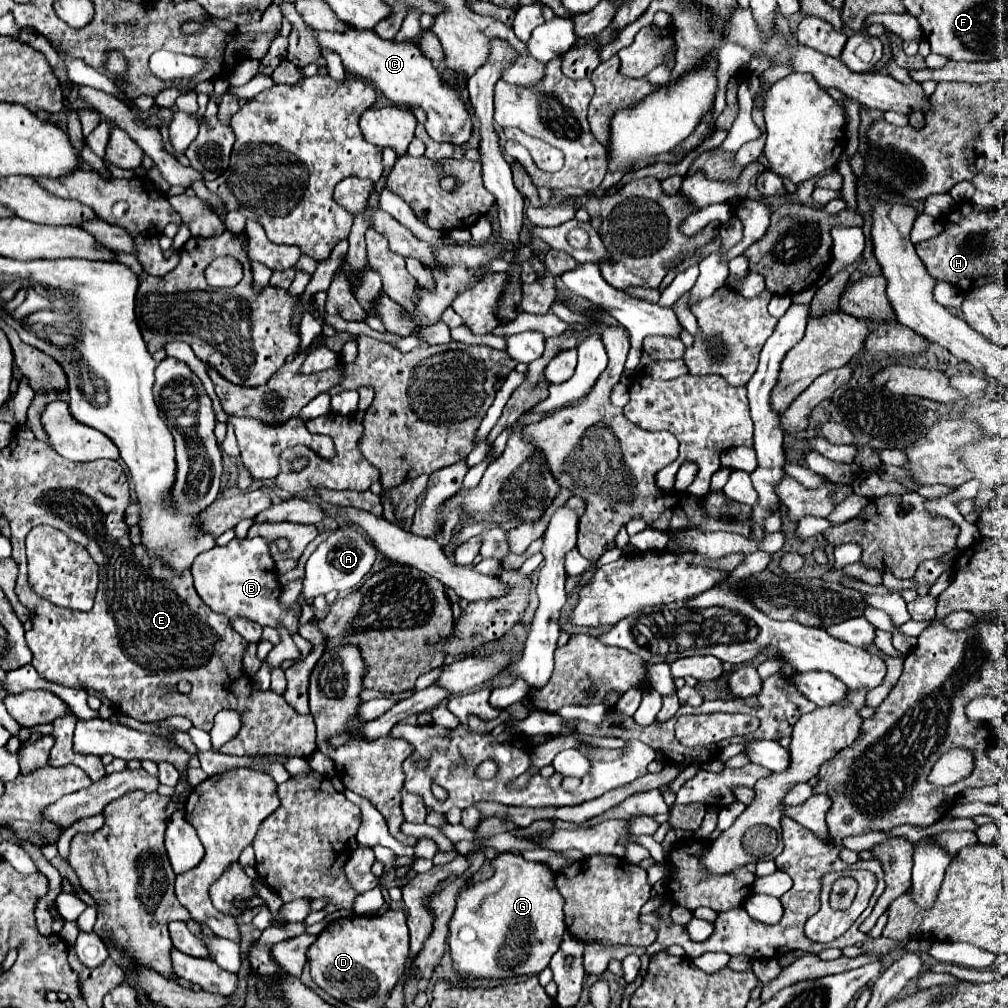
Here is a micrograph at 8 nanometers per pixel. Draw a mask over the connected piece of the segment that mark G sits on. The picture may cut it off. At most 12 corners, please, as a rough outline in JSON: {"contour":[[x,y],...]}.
{"contour":[[501,852],[449,920],[453,970],[549,966],[563,896],[543,862]]}

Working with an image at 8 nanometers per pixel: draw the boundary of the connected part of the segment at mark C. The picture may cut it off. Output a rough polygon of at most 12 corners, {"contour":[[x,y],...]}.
{"contour":[[313,30],[349,76],[423,108],[435,142],[469,140],[461,92],[415,44]]}

